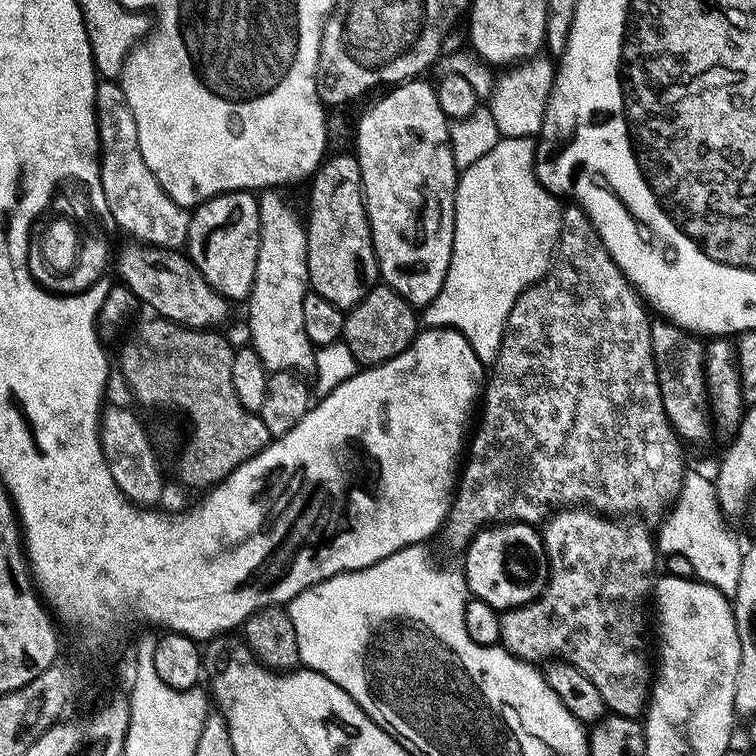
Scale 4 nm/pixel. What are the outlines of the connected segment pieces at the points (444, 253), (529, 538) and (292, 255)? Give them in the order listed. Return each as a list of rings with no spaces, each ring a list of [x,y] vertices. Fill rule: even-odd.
[[[424,78],[405,80],[393,87],[373,108],[368,108],[356,124],[354,155],[360,163],[364,187],[364,209],[372,227],[372,245],[380,267],[380,280],[405,302],[423,310],[438,298],[452,257],[454,218],[456,217],[456,182],[458,167],[448,137],[450,119],[438,102],[437,89]]]
[[[500,522],[495,526],[485,526],[473,540],[468,541],[463,556],[462,571],[469,593],[477,600],[490,602],[490,606],[497,610],[531,604],[548,587],[550,561],[544,550],[544,537],[533,525]]]
[[[264,190],[258,196],[258,218],[260,219],[260,245],[256,259],[256,273],[252,292],[248,295],[248,332],[252,335],[250,347],[268,368],[269,373],[295,372],[308,374],[316,367],[316,354],[310,338],[306,338],[306,325],[302,322],[302,302],[310,290],[308,283],[308,230],[302,216],[283,196],[280,190]]]

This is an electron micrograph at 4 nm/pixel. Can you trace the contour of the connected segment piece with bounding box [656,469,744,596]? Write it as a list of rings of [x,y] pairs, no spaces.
[[[689,469],[684,475],[679,495],[661,522],[660,530],[656,532],[656,545],[663,555],[678,553],[686,556],[692,562],[697,579],[713,585],[724,595],[736,592],[744,548],[726,528],[727,521],[718,503],[716,485],[710,476]]]

